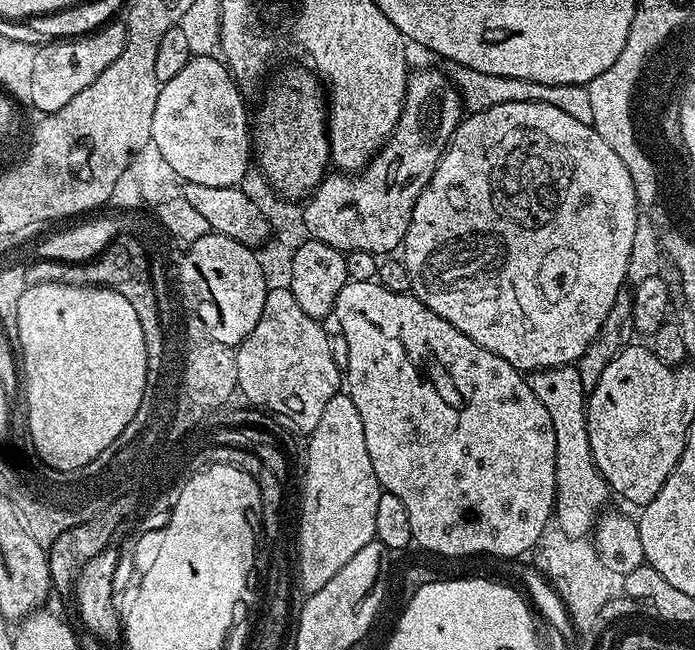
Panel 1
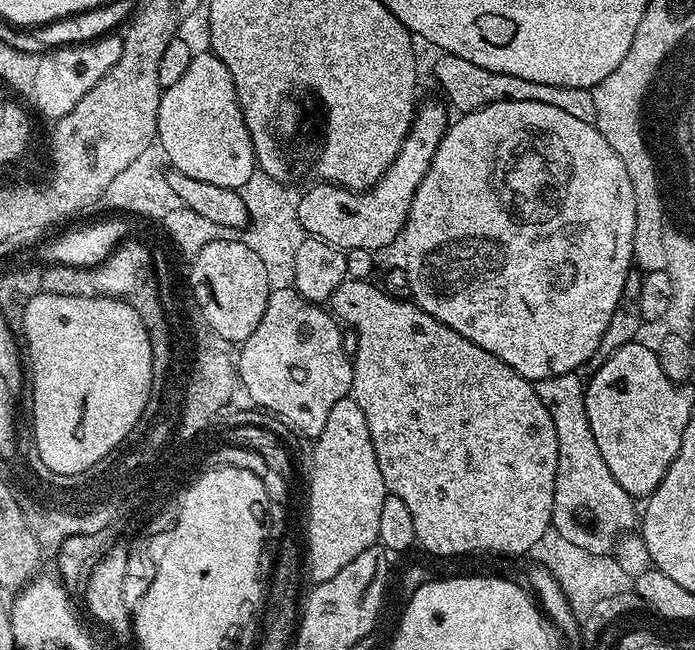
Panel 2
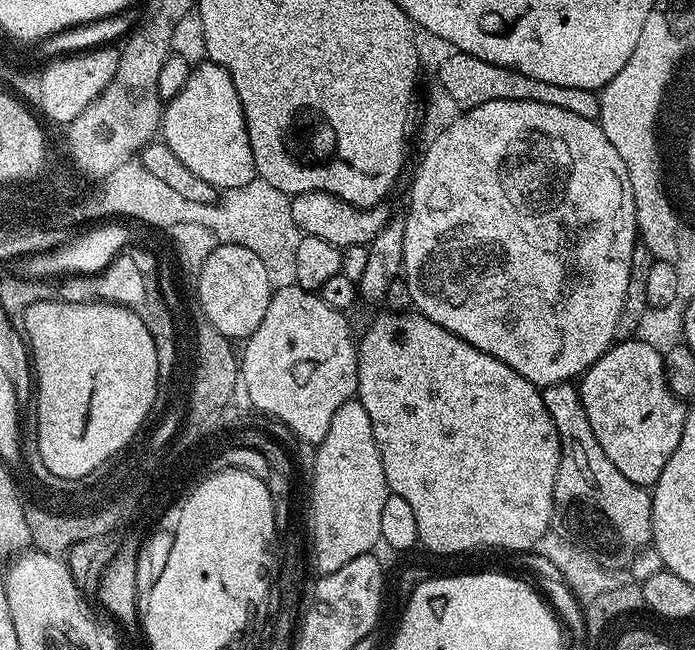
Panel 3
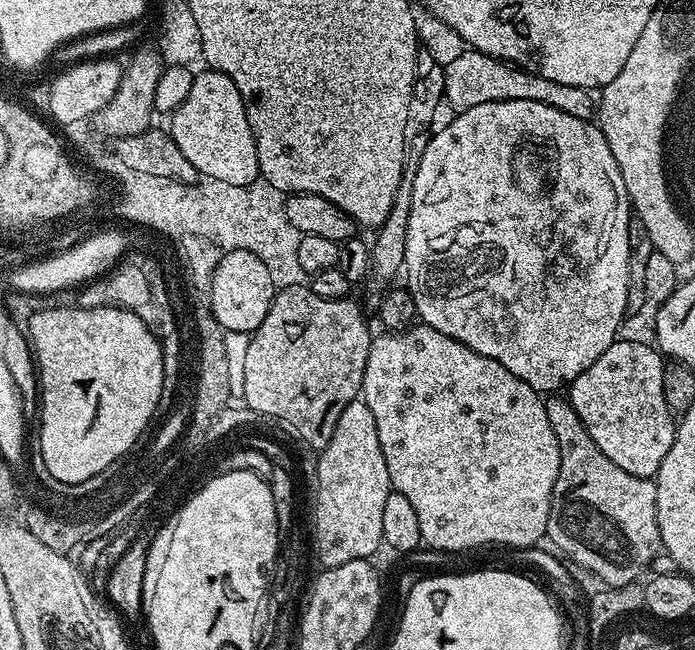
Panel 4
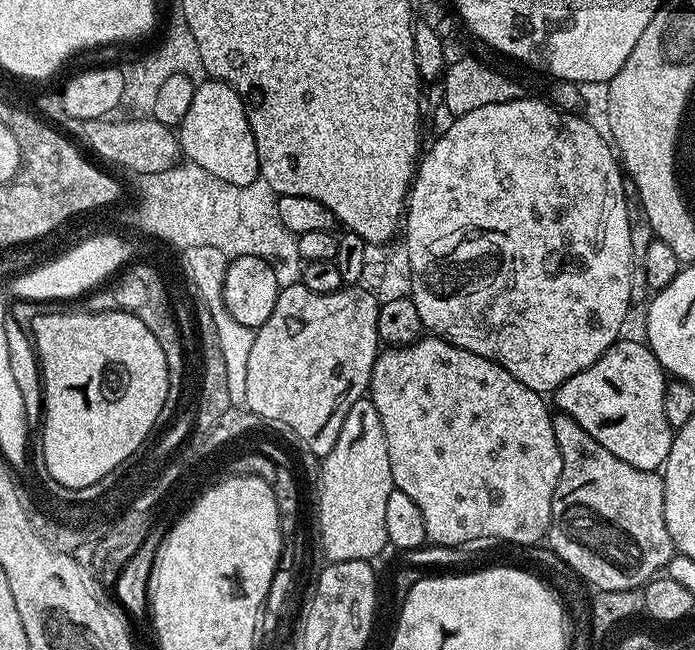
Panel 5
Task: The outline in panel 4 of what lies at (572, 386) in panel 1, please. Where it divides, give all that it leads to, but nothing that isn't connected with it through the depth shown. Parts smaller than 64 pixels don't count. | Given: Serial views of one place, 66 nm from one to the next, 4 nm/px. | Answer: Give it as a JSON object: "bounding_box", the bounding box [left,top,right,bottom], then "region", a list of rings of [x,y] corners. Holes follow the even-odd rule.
{"bounding_box":[544,394,662,588],"region":[[[552,394],[544,401],[546,419],[554,429],[554,438],[558,438],[560,465],[558,478],[554,482],[554,494],[550,502],[550,518],[548,519],[547,539],[552,539],[553,549],[565,552],[575,567],[585,568],[598,578],[602,578],[605,586],[617,588],[623,584],[634,584],[641,579],[643,572],[652,567],[654,558],[661,555],[662,545],[658,530],[658,502],[656,501],[656,482],[652,478],[638,478],[634,474],[626,474],[626,470],[614,466],[602,450],[598,450],[598,442],[590,438],[590,430],[578,418],[574,406],[560,394]]]}

